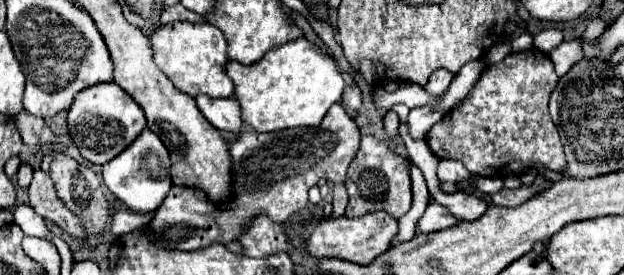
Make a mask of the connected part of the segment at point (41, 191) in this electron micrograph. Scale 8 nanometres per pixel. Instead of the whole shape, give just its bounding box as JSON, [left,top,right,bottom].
[28,169,84,239]

